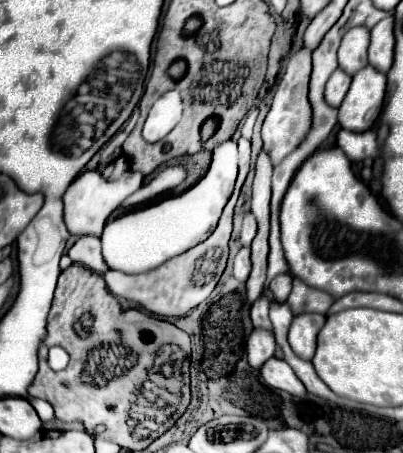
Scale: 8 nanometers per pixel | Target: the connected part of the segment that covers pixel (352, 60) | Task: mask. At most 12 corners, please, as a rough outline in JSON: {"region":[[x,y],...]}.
{"region":[[353,27],[339,47],[339,67],[355,75],[367,65],[369,29]]}

